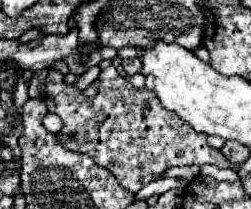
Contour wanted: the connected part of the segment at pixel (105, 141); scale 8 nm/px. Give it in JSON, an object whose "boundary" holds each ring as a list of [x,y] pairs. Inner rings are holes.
{"boundary":[[[112,65],[100,73],[100,91],[94,99],[88,99],[74,85],[66,85],[62,73],[50,71],[44,103],[50,113],[56,113],[64,121],[64,129],[58,133],[62,145],[70,151],[90,155],[132,193],[160,179],[172,165],[216,165],[220,169],[234,169],[218,149],[206,143],[208,137],[204,133],[196,133],[176,113],[164,109],[152,91],[132,87]]]}

